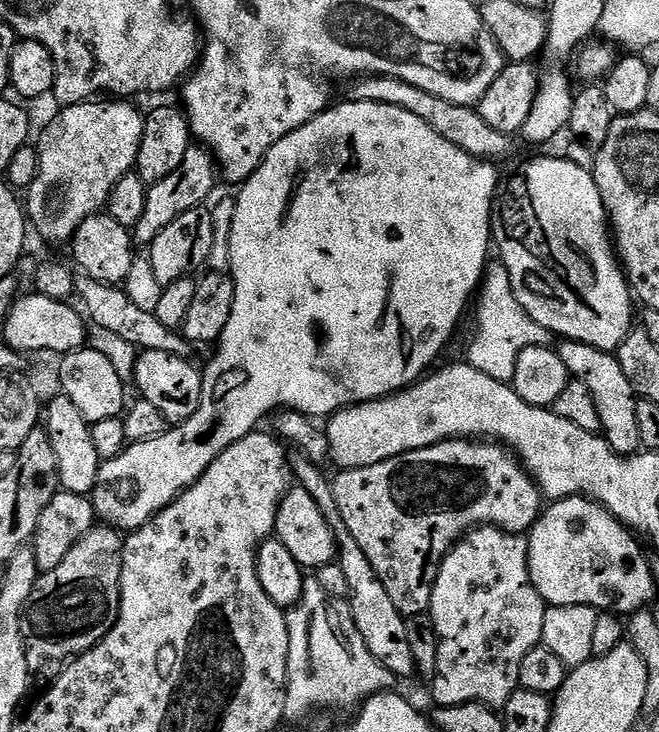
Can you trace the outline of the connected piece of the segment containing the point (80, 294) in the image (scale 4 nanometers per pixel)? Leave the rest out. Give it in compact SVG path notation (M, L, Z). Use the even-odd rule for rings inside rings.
M73 267L72 273L76 287L75 299L84 303L83 311L92 324L111 330L124 341L130 342L140 352L162 350L166 354L174 354L183 360L187 360L193 355L191 353L194 352L193 345L189 344L183 334L170 326L162 326L162 322L158 322L155 312L142 310L141 307L135 305L127 297L123 287L98 282L98 278L90 278L90 274L86 274L86 270L81 268Z

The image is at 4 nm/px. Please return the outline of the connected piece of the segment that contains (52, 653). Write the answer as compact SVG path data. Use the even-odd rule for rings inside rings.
M94 527L55 570L41 575L22 614L26 666L33 677L45 676L48 682L55 680L73 660L110 634L120 613L124 541L117 529Z

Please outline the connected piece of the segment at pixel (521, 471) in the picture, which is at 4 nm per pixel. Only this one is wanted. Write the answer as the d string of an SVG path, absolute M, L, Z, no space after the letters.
M476 438L443 440L434 446L426 446L422 450L403 452L400 456L390 458L386 462L378 462L374 466L345 468L337 471L335 474L337 476L334 476L332 480L332 489L334 490L334 502L338 502L340 523L346 530L350 530L354 542L358 542L358 546L362 546L363 552L366 553L366 558L370 558L370 566L374 566L374 571L378 573L378 578L382 578L382 586L386 586L386 594L390 594L390 599L394 602L394 606L398 606L398 610L406 618L425 615L431 609L432 591L434 590L434 582L438 578L441 562L444 561L444 557L448 555L449 550L463 536L467 536L473 528L491 526L493 528L501 528L504 532L524 534L536 523L542 511L540 487L532 479L531 474L524 469L524 465L520 463L519 459L505 445L499 442L481 442Z

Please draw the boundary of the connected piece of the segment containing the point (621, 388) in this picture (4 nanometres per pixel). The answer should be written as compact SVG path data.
M561 339L558 351L562 362L566 362L566 370L571 379L582 382L586 390L590 390L590 398L594 398L594 410L598 410L600 432L604 441L619 456L635 456L641 451L638 438L638 399L634 386L630 386L630 378L626 378L618 358L611 352L603 352L589 344L577 340Z

